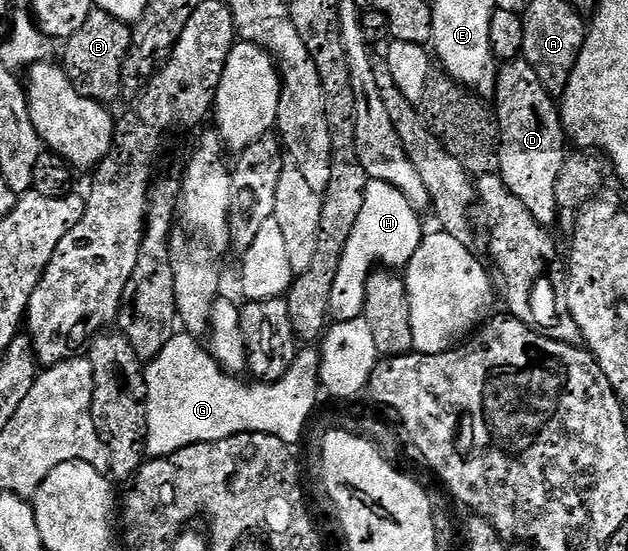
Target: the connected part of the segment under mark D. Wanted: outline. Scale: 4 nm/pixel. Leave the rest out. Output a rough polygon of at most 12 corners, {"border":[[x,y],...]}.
{"border":[[523,57],[500,66],[498,176],[538,224],[559,217],[558,102]]}

